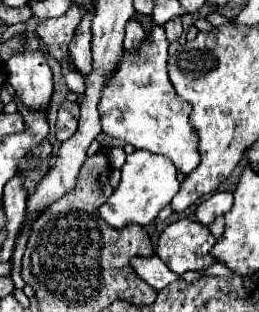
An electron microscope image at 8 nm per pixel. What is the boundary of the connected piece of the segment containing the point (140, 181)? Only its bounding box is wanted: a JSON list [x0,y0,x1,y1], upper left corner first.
[99,151,179,227]

